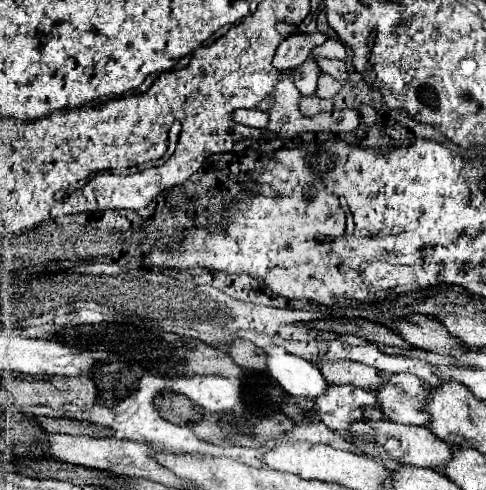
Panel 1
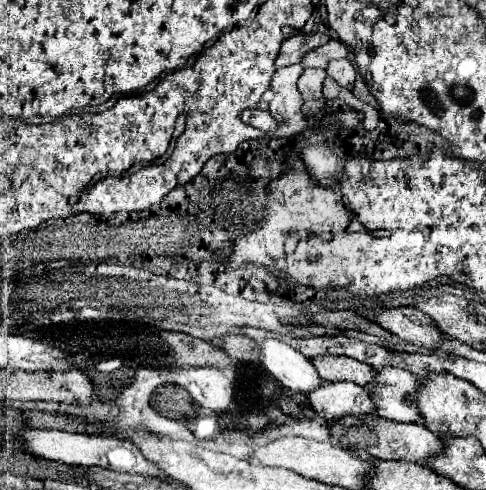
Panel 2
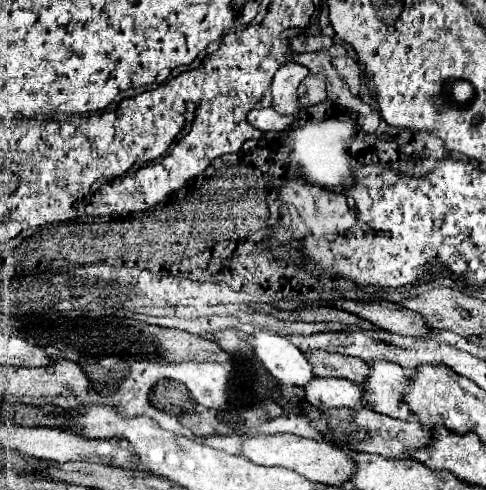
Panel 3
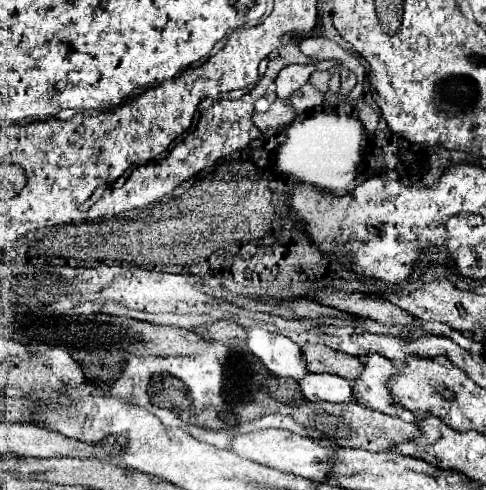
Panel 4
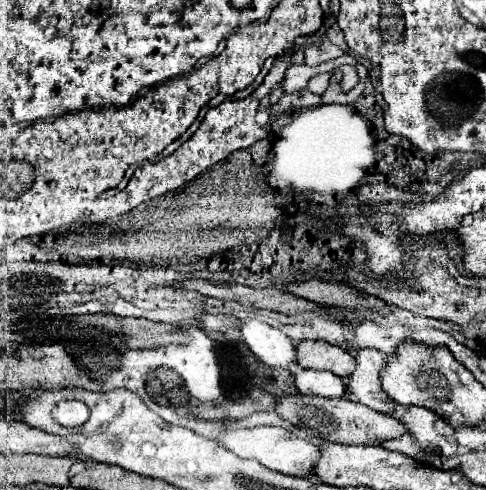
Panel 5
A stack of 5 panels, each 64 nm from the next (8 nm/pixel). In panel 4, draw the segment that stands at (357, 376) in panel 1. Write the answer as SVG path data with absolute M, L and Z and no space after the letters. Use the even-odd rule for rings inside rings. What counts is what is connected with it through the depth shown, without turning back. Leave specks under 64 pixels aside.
M322 344L304 346L302 358L306 362L308 372L318 372L318 374L328 372L328 374L342 376L346 380L356 380L356 376L360 376L360 368L362 368L362 362L356 356L336 352Z

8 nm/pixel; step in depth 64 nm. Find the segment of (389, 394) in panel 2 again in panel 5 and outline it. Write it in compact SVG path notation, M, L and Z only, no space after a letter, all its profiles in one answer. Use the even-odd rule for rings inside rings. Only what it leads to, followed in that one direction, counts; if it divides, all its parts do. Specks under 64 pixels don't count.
M364 348L364 350L358 350L354 358L356 358L356 368L346 378L348 392L344 396L372 410L392 414L394 402L386 396L380 384L380 370L386 366L384 354L376 352L374 348Z

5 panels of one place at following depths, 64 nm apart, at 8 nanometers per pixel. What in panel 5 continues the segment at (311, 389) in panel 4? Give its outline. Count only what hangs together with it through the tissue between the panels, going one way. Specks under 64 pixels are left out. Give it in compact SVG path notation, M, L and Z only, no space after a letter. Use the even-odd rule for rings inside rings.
M302 368L294 374L294 386L298 388L300 394L324 396L324 398L342 398L346 392L346 386L340 380L340 376L310 368Z

